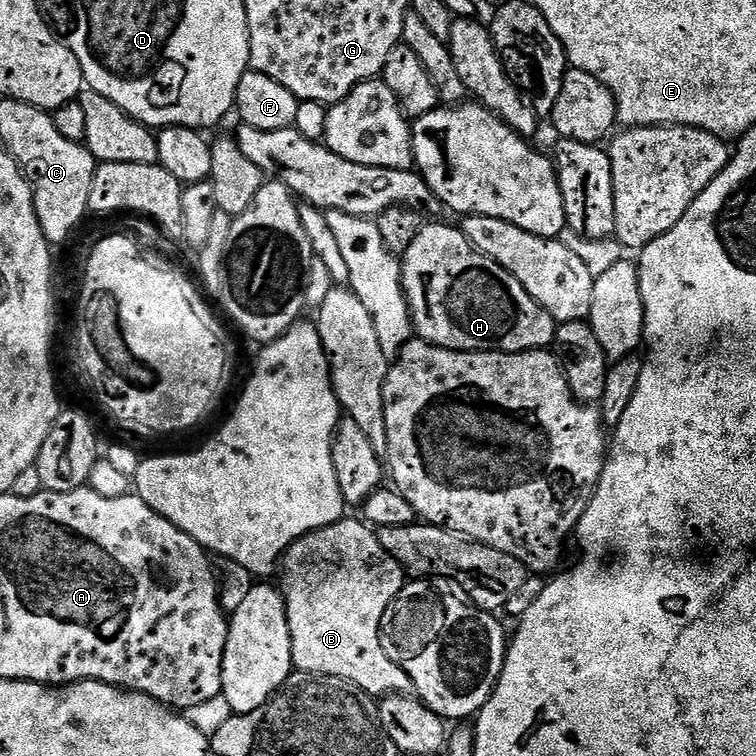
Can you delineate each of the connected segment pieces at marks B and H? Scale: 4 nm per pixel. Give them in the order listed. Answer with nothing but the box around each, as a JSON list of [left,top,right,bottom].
[[282,518,411,698],[402,223,558,352]]

